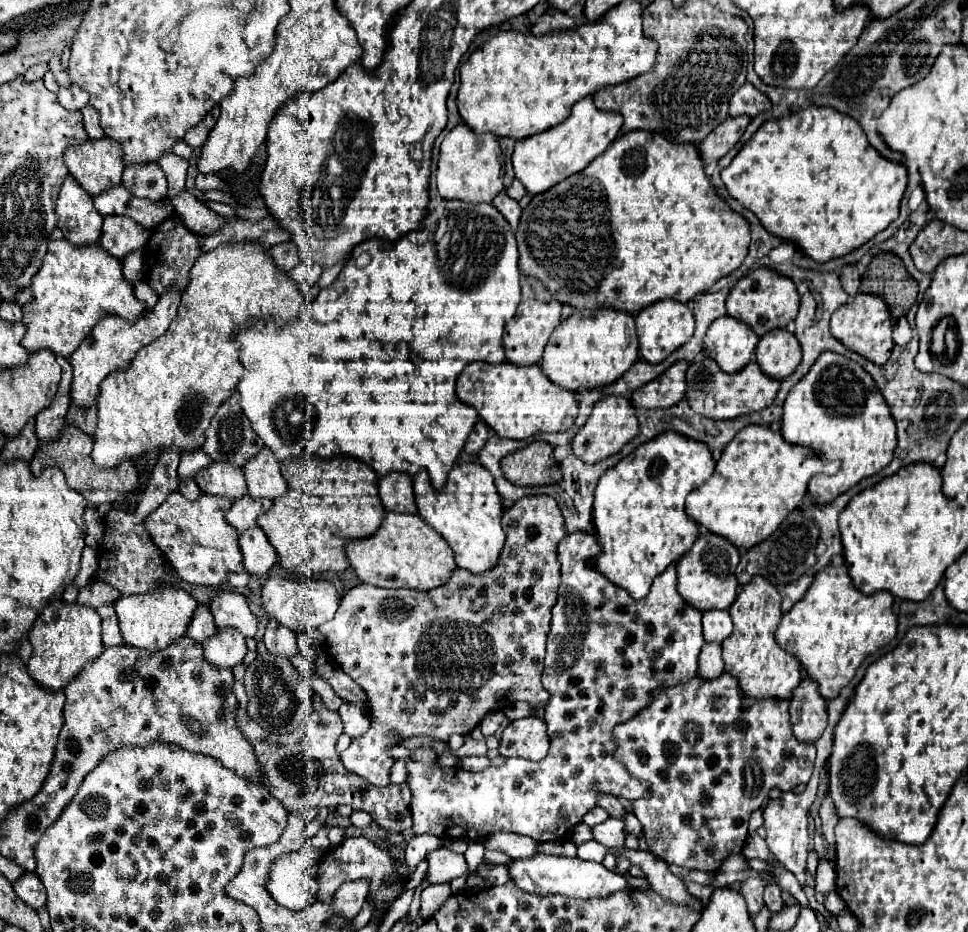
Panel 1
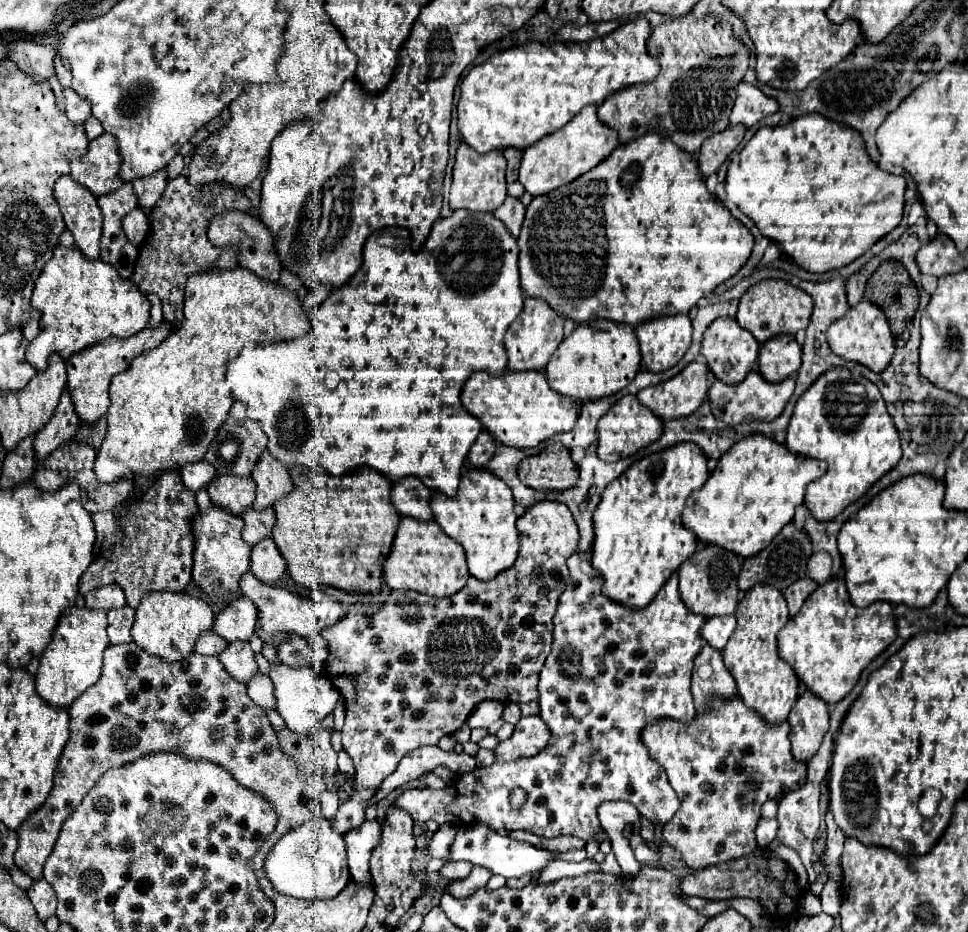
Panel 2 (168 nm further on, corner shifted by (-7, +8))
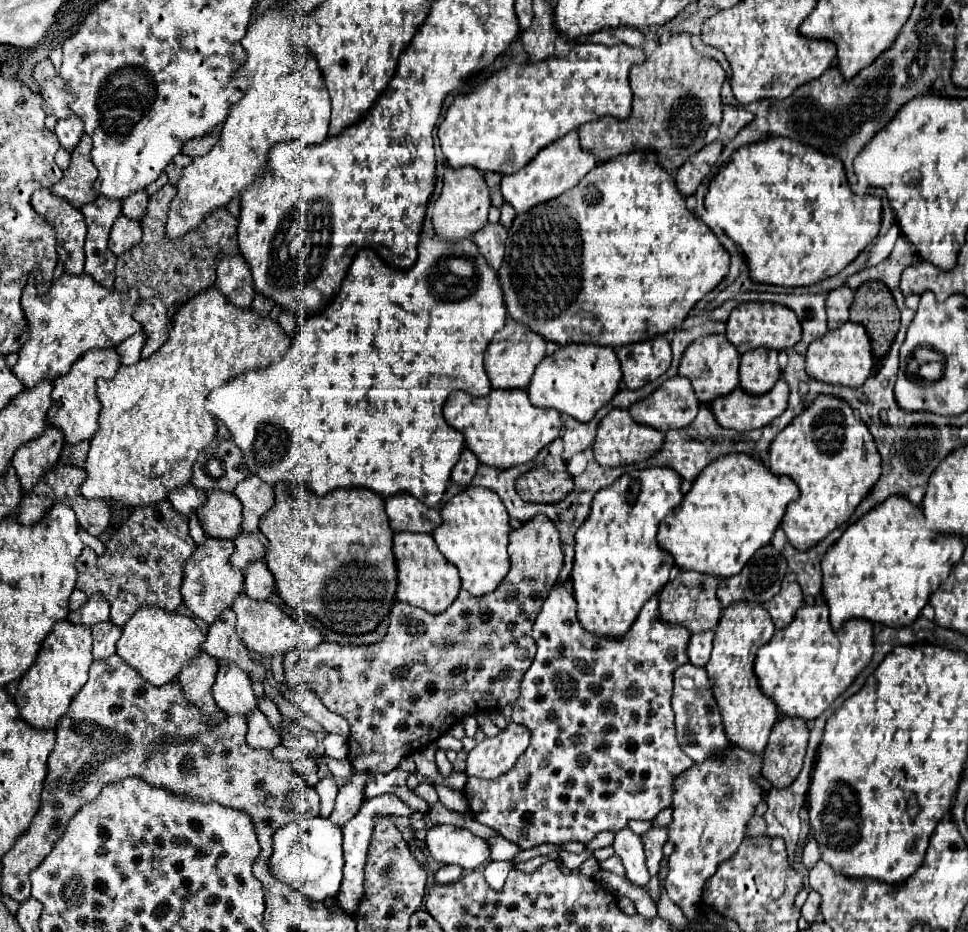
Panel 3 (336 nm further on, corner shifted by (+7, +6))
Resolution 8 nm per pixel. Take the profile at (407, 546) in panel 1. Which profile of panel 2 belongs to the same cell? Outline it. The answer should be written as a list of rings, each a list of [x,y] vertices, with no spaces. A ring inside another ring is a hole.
[[[414,518],[400,520],[398,532],[396,532],[396,538],[392,544],[392,552],[384,560],[384,582],[388,588],[392,588],[392,590],[416,590],[420,594],[428,594],[434,598],[448,598],[466,586],[468,576],[470,576],[470,572],[466,568],[466,556],[464,556],[462,546],[458,542],[454,542],[452,538],[448,538],[436,522],[416,522]]]

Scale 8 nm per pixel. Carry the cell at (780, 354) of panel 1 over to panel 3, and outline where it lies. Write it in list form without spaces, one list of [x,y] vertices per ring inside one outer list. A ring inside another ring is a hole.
[[[756,348],[742,354],[740,388],[748,394],[766,394],[780,378],[778,352],[772,348]]]

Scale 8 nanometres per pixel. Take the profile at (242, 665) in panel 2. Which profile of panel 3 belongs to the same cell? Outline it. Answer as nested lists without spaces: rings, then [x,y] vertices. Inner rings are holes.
[[[220,664],[218,676],[212,692],[220,710],[228,714],[244,714],[248,716],[256,708],[256,696],[252,690],[252,682],[242,672],[242,668],[234,668],[234,664]]]

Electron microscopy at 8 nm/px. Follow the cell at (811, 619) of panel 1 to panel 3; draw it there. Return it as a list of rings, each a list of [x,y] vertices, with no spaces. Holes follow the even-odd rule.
[[[816,600],[812,606],[798,608],[794,620],[786,628],[776,630],[772,640],[758,650],[754,672],[764,694],[776,702],[782,714],[814,720],[854,682],[854,678],[872,660],[872,654],[874,654],[874,640],[872,640],[872,624],[868,620],[846,620],[840,632],[834,632],[830,626],[826,602]]]

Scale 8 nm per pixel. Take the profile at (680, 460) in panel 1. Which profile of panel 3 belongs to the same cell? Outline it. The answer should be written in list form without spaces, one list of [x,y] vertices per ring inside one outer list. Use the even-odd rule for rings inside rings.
[[[644,468],[630,474],[622,474],[610,488],[602,488],[598,496],[594,496],[594,504],[590,508],[590,516],[586,524],[576,532],[576,558],[572,568],[572,590],[578,602],[578,620],[580,624],[598,636],[618,638],[628,632],[644,602],[658,594],[662,586],[670,578],[670,570],[674,568],[674,558],[668,552],[662,552],[656,542],[658,524],[662,518],[680,504],[682,500],[682,480],[678,480],[678,472],[670,472],[670,468]]]

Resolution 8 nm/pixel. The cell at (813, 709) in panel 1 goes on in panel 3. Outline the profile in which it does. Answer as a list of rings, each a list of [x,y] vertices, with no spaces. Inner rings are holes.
[[[782,716],[770,734],[768,746],[764,748],[764,768],[762,768],[762,776],[772,782],[772,786],[776,788],[784,788],[790,786],[790,782],[798,776],[798,772],[802,770],[802,760],[804,760],[804,752],[806,752],[806,740],[808,740],[808,722],[802,718],[788,718]]]

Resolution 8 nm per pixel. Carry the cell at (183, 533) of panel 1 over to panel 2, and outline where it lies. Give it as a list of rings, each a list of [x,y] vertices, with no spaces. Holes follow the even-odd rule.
[[[212,506],[208,514],[198,514],[192,532],[196,538],[194,546],[194,568],[192,568],[192,580],[196,586],[214,598],[220,600],[232,600],[238,594],[238,582],[242,574],[250,570],[250,546],[240,538],[242,532],[242,518],[230,518],[230,514],[224,514],[218,506]]]

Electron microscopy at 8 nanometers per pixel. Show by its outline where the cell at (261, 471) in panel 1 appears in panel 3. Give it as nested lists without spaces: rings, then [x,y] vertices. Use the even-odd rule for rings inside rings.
[[[248,476],[234,488],[234,494],[240,498],[244,510],[242,510],[242,530],[244,532],[256,532],[260,516],[268,512],[274,504],[274,486],[266,484],[260,476]]]

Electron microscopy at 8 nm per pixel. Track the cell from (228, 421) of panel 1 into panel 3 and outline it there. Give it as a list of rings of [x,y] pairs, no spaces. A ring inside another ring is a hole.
[[[216,424],[218,432],[210,446],[206,446],[192,468],[192,484],[200,490],[226,490],[232,492],[250,470],[242,460],[242,450],[234,444],[230,430],[222,424]]]

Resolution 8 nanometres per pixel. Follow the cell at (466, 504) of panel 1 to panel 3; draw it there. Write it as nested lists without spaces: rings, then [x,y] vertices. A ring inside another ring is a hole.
[[[466,488],[450,498],[442,510],[442,524],[434,528],[432,538],[438,550],[444,554],[448,562],[452,562],[460,570],[462,588],[468,590],[472,596],[484,596],[492,592],[502,578],[506,576],[510,562],[508,562],[508,534],[510,524],[506,516],[506,508],[494,492],[488,488]]]

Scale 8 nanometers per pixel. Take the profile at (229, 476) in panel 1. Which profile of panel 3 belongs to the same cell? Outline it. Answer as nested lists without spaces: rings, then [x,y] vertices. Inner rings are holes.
[[[208,492],[198,518],[208,536],[234,538],[242,524],[242,504],[234,492]]]

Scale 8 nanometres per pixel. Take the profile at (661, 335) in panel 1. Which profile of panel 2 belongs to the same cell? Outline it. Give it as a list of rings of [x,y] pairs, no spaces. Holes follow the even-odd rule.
[[[686,314],[680,316],[660,316],[652,322],[646,322],[644,326],[636,326],[636,338],[640,344],[640,354],[644,368],[648,372],[664,372],[680,362],[680,358],[686,354],[690,340],[692,340],[692,322]]]

